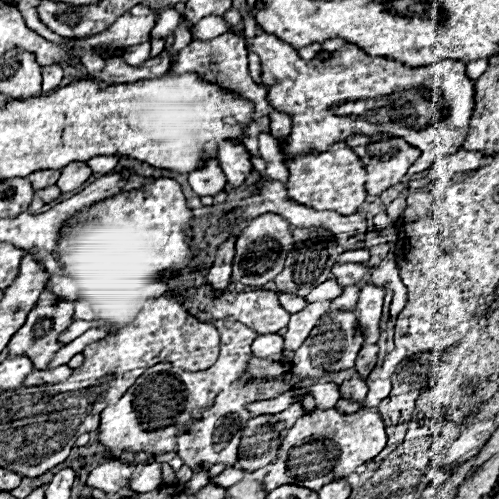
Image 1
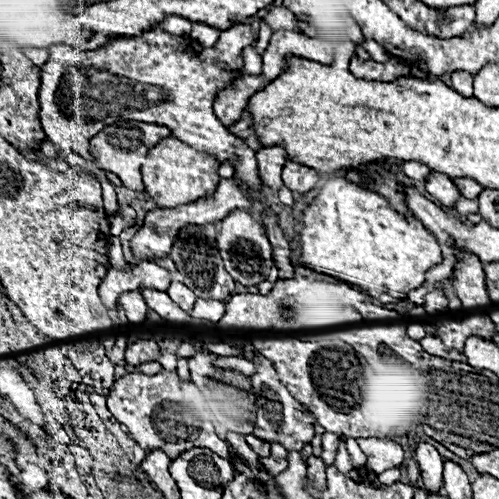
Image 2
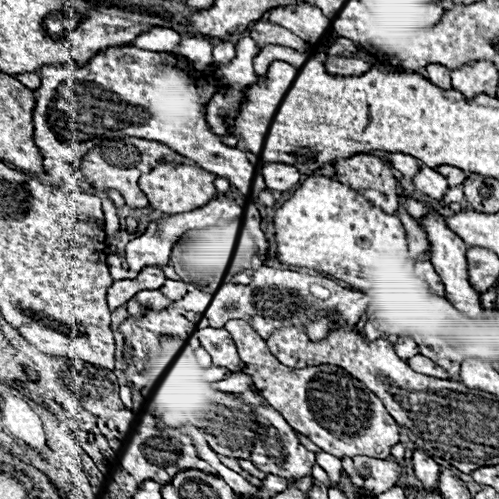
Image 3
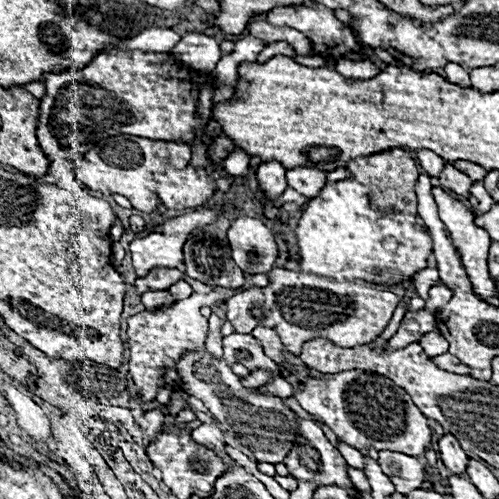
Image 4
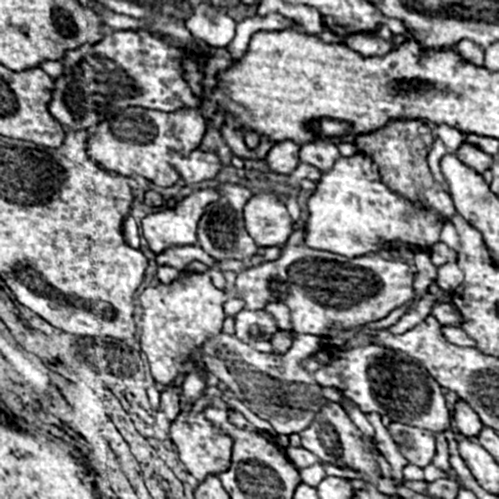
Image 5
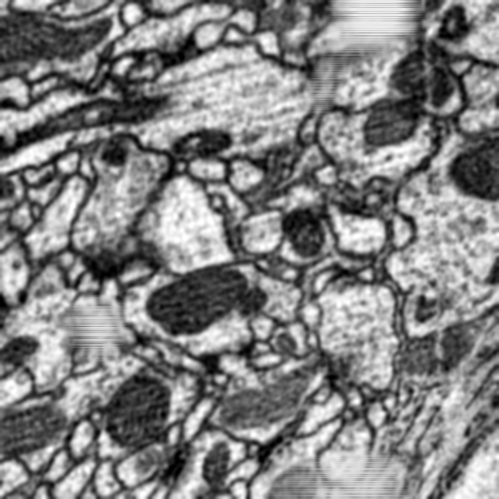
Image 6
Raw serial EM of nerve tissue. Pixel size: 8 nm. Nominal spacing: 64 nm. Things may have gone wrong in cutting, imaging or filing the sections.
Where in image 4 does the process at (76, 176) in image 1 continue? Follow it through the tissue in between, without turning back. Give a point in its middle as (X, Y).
(457, 182)

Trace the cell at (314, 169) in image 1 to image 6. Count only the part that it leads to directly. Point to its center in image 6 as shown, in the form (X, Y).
(328, 175)

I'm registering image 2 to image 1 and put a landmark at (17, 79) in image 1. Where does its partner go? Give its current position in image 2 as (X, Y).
(495, 85)

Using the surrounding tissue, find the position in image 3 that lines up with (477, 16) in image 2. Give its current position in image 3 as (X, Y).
(449, 8)

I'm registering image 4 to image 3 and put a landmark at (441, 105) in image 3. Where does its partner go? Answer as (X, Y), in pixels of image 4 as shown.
(459, 101)

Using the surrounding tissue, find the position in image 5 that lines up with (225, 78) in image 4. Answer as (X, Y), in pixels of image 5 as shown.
(239, 53)

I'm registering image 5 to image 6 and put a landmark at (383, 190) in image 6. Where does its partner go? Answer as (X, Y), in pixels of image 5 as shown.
(142, 189)

